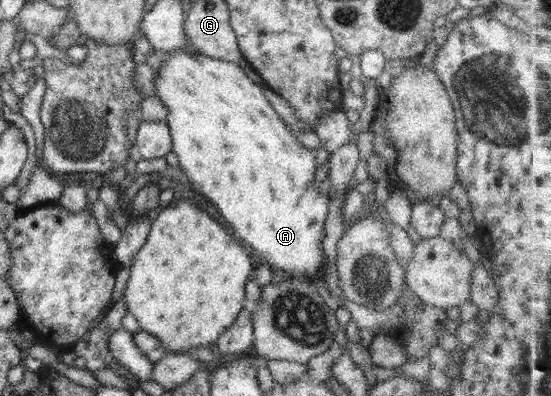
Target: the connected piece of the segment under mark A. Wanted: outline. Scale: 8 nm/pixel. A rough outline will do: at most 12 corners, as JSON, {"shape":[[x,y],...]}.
{"shape":[[159,54],[194,189],[263,263],[312,280],[315,152],[236,64]]}

